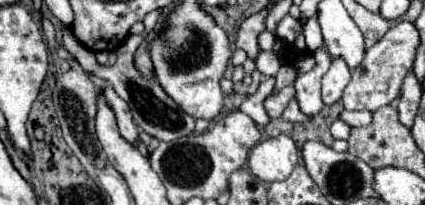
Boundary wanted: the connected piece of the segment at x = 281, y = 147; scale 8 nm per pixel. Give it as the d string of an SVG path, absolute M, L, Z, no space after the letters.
M280 134L256 144L248 156L248 168L264 182L286 180L298 162L298 150L290 136Z

